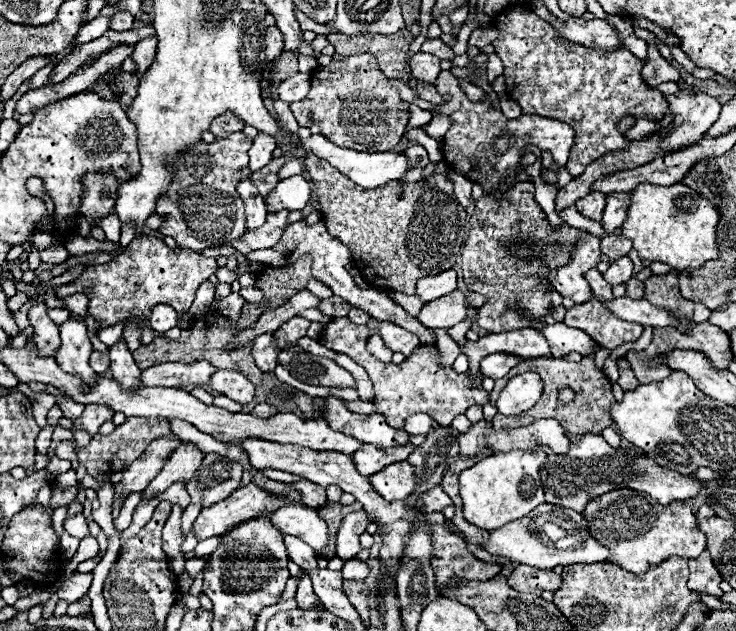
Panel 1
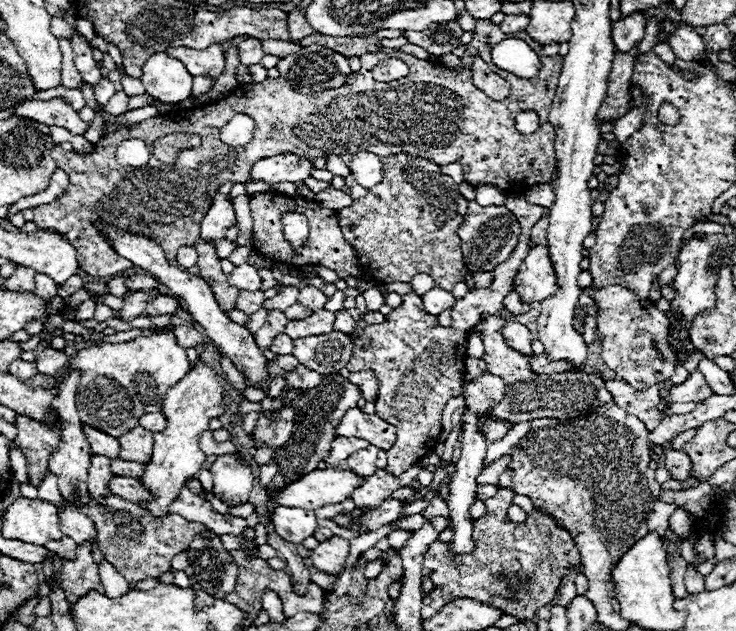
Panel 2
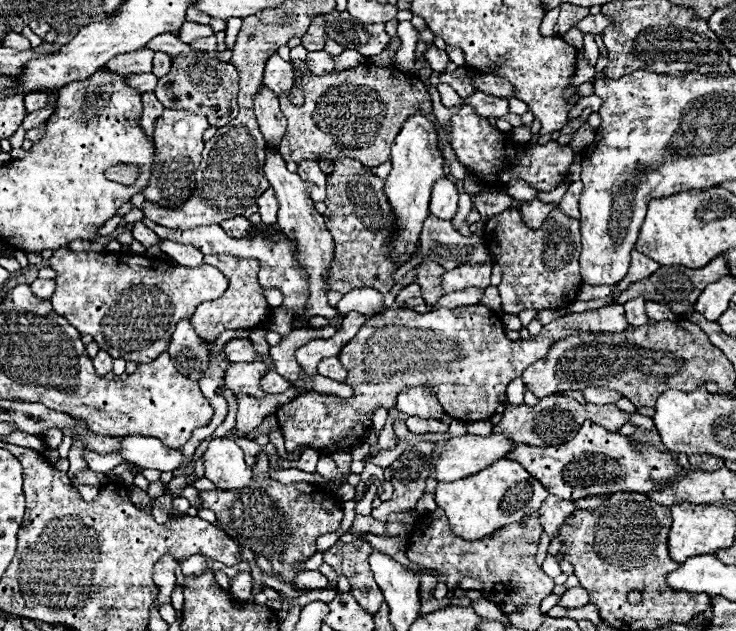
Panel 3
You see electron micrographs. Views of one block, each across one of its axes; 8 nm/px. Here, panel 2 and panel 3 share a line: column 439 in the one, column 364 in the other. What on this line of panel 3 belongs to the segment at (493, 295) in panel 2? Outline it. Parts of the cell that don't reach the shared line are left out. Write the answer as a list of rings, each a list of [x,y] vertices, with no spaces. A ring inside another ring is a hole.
[[[606,304],[598,310],[586,310],[586,312],[560,316],[552,320],[550,324],[546,324],[538,336],[530,336],[528,340],[516,340],[516,342],[506,338],[502,318],[494,314],[492,310],[488,310],[486,306],[464,306],[456,310],[440,308],[428,314],[416,314],[408,308],[400,308],[400,310],[390,308],[390,310],[386,312],[386,316],[368,318],[368,322],[360,326],[360,332],[338,354],[338,360],[348,370],[346,384],[354,388],[354,396],[338,398],[332,394],[304,392],[302,396],[296,396],[296,400],[290,400],[288,404],[280,406],[280,410],[276,410],[276,418],[286,438],[288,452],[294,452],[296,448],[312,446],[316,450],[326,450],[328,454],[332,454],[338,450],[352,450],[364,444],[364,436],[368,432],[374,410],[380,406],[386,410],[394,408],[396,396],[400,394],[400,390],[412,388],[412,386],[432,388],[438,400],[442,402],[442,408],[446,410],[446,414],[450,414],[456,420],[462,420],[462,422],[488,420],[488,416],[496,414],[496,408],[498,408],[496,398],[506,394],[506,386],[514,378],[522,376],[528,364],[542,360],[542,356],[548,354],[548,346],[554,340],[560,340],[576,332],[624,332],[624,328],[628,328],[622,304]]]

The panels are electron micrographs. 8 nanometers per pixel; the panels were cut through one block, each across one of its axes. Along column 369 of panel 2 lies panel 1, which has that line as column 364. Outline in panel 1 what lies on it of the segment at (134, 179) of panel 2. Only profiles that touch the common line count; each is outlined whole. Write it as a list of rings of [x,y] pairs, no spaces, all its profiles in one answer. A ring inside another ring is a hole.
[[[360,54],[360,56],[344,57],[340,62],[332,62],[324,68],[316,68],[312,72],[312,88],[300,104],[292,104],[290,110],[294,112],[300,126],[310,126],[312,120],[308,118],[308,112],[314,116],[314,122],[320,124],[322,134],[328,136],[334,144],[342,148],[356,148],[360,152],[386,152],[394,148],[400,138],[406,132],[408,124],[408,104],[400,98],[398,90],[388,82],[388,78],[380,72],[376,58],[372,54]]]

